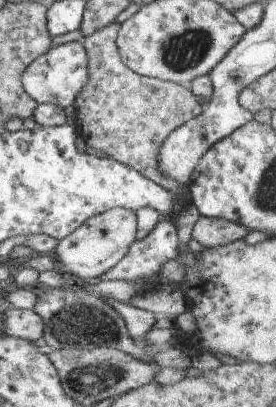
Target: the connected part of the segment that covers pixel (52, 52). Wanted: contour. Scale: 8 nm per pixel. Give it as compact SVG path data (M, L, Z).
M71 41L50 47L23 70L21 83L25 93L35 103L68 108L87 81L87 56L81 42Z

